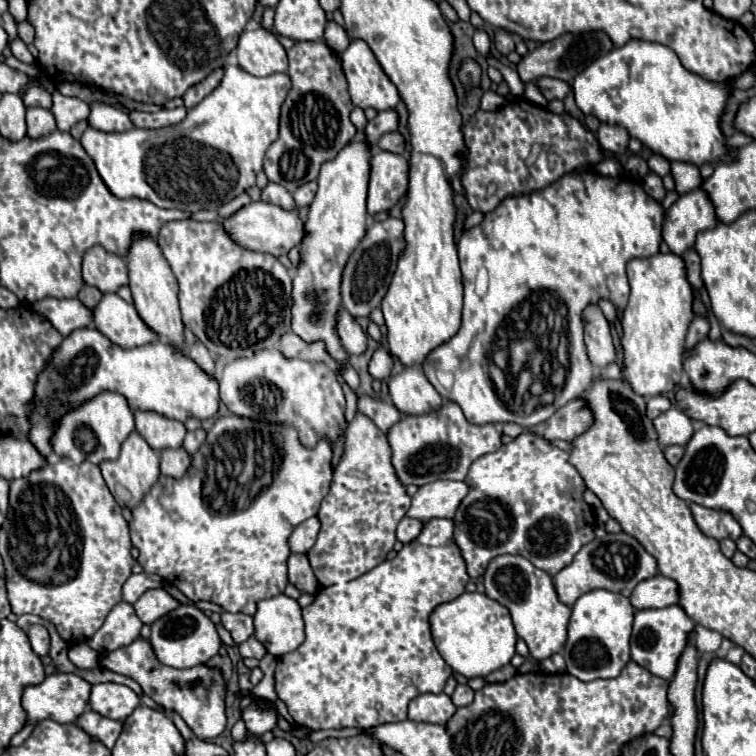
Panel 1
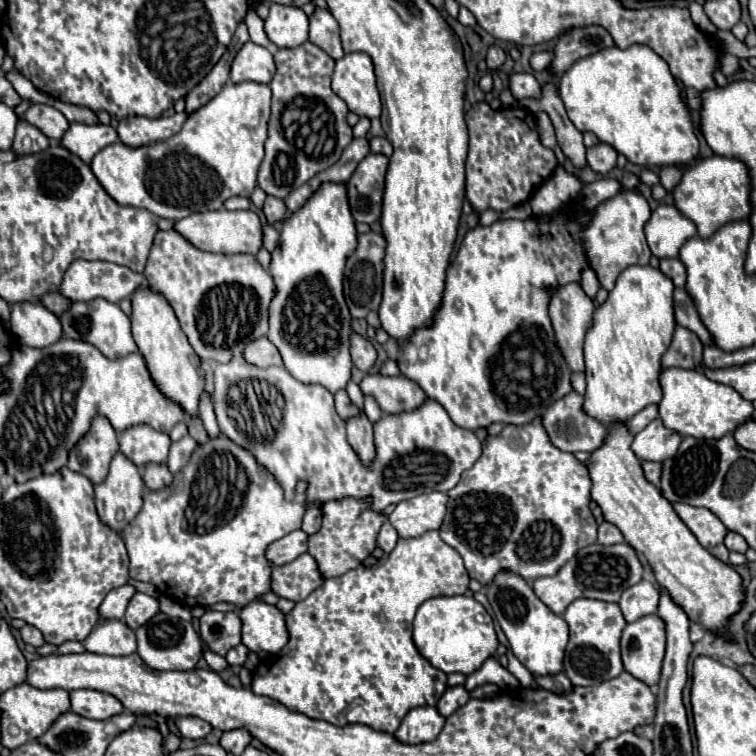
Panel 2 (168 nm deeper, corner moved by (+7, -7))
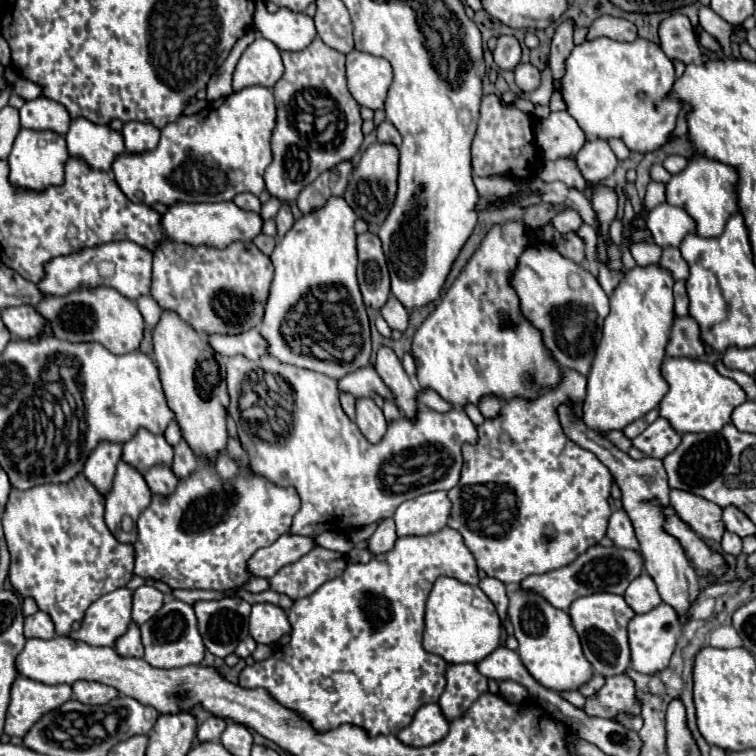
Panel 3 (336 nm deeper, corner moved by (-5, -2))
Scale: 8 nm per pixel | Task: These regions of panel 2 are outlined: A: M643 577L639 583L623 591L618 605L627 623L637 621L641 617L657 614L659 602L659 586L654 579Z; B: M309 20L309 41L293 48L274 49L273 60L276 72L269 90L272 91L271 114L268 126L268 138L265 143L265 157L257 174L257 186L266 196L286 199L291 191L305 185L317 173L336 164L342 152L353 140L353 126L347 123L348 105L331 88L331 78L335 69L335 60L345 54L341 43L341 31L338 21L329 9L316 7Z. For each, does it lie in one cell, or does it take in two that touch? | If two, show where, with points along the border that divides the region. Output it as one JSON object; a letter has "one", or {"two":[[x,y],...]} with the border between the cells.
{"A":"one","B":{"two":[[309,40],[319,46],[334,60]]}}

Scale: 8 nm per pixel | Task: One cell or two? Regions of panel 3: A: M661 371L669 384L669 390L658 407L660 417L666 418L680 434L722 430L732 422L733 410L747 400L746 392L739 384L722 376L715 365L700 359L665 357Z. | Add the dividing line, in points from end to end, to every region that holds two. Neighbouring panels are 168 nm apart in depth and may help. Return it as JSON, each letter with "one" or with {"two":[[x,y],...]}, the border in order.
{"A":"one"}

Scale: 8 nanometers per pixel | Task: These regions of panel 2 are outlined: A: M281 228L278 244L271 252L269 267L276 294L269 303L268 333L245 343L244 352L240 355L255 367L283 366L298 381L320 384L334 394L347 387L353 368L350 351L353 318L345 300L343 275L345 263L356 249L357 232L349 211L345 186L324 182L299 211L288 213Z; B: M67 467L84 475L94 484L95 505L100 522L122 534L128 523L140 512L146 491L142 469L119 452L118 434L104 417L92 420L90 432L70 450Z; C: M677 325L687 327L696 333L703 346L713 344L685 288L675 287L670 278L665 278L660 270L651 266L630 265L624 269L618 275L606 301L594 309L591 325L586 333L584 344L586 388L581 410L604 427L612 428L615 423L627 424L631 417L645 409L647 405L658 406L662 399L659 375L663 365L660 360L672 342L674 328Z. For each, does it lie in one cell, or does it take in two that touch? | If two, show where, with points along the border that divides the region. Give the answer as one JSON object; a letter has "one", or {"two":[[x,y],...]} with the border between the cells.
{"A":{"two":[[267,336],[266,338],[279,353],[280,362],[283,365]]},"B":{"two":[[118,452],[108,464],[108,471],[105,477],[100,482],[94,484]]},"C":{"two":[[675,287],[672,291],[672,318],[677,324]]}}

